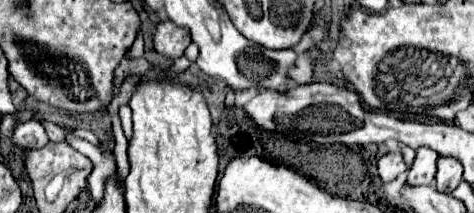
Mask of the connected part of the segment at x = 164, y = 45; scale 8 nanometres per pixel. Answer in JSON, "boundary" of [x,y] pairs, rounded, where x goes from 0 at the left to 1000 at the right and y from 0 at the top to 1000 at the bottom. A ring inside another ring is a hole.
{"boundary":[[[348,94],[331,122],[323,197],[335,254],[348,254],[357,272],[378,272],[403,207],[403,160],[395,150],[395,131],[378,131],[369,103]]]}

